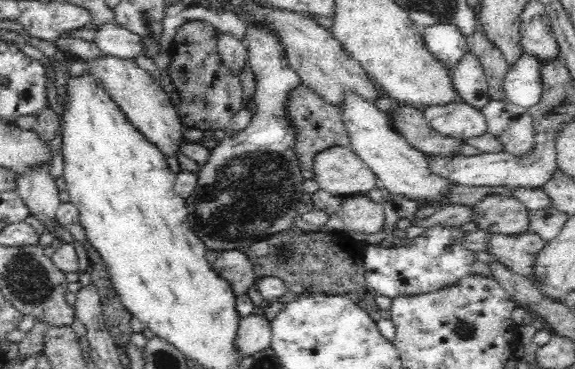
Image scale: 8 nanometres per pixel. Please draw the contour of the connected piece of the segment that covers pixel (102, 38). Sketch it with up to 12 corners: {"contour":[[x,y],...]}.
{"contour":[[118,23],[96,28],[103,54],[130,59],[143,54],[142,38]]}

